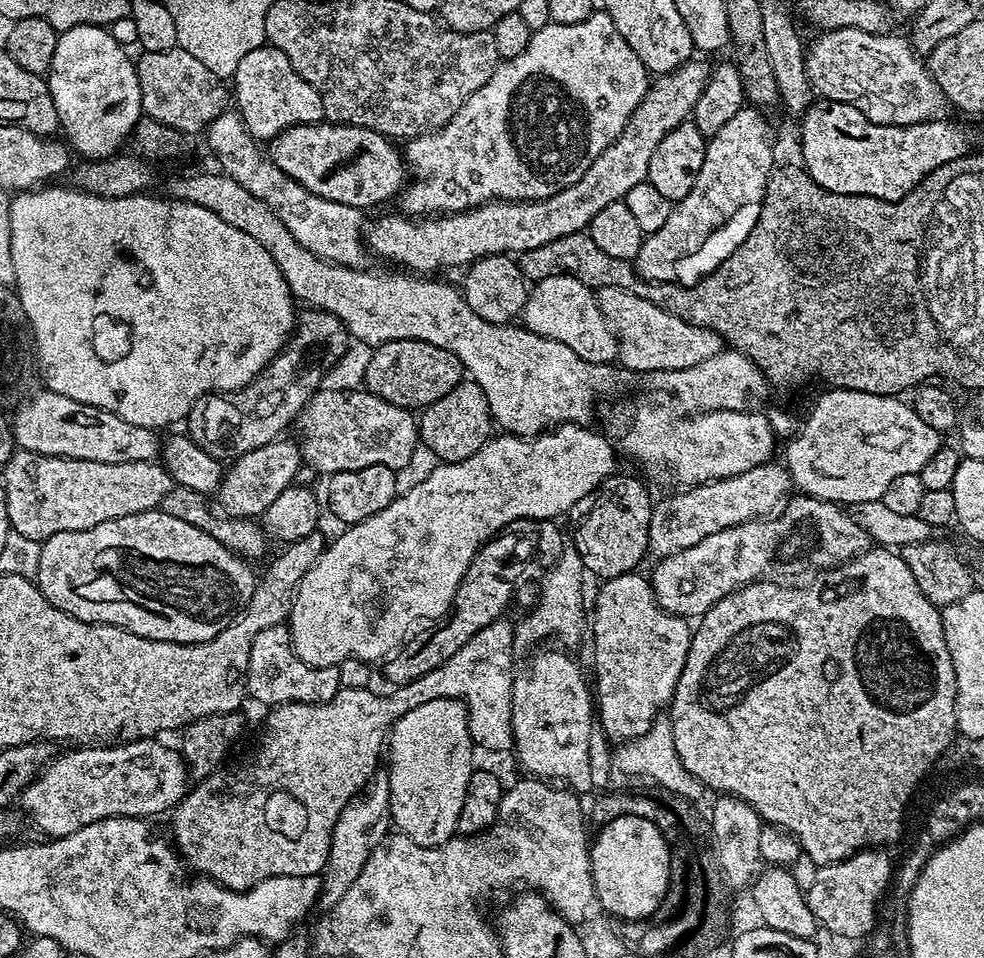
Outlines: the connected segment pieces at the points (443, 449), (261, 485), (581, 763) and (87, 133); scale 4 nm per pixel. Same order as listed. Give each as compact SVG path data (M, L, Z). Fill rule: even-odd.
M465 382L454 386L446 398L438 398L429 408L423 409L418 416L418 440L437 457L437 461L453 464L470 458L493 435L494 421L492 411L486 402L482 386ZM492 432L492 433L491 433Z
M288 438L273 440L266 446L258 446L258 450L250 450L246 454L237 456L227 465L216 489L215 499L220 499L218 508L226 516L246 516L249 518L263 517L266 506L282 494L282 490L293 487L296 475L300 472L302 464L302 448L291 444Z
M537 651L528 669L521 671L514 682L514 756L520 759L520 764L525 768L525 773L536 778L543 778L548 782L567 782L577 793L585 794L592 788L592 760L588 755L592 752L592 724L594 728L594 692L590 687L590 680L584 677L584 672L564 652L540 652Z
M99 24L63 29L46 73L63 135L71 151L86 160L104 160L117 155L123 149L120 147L129 143L132 127L144 110L133 57L128 57L127 50L120 48L108 32L111 31Z

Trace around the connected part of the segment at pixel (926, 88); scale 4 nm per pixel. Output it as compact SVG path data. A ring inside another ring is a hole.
M843 28L833 32L821 31L816 41L809 43L806 48L806 67L808 80L813 89L820 92L825 101L837 100L843 104L854 106L854 110L862 110L870 122L878 122L886 126L910 126L927 120L943 120L949 115L950 105L948 99L938 90L938 82L934 82L928 73L927 63L909 41L902 35L889 34L875 36L866 34L866 30Z

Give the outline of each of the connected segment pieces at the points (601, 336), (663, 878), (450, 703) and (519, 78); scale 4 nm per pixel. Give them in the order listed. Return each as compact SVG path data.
M551 276L535 281L531 285L528 301L522 313L522 324L534 334L554 338L558 342L570 346L570 350L574 350L574 354L578 354L578 358L582 358L586 362L611 364L620 354L620 341L617 340L615 332L612 331L608 320L602 314L597 293L576 276Z
M634 816L614 818L596 833L590 851L595 899L605 908L601 909L609 917L622 920L647 921L655 917L656 908L668 889L672 869L669 841L652 822Z
M450 697L434 698L434 702L422 702L392 725L386 741L386 771L390 782L390 820L404 835L418 842L423 848L443 848L444 843L457 835L458 814L462 814L462 801L466 798L466 786L474 770L474 734L468 728L468 712L461 700Z
M593 11L592 15L576 25L547 24L542 30L529 35L526 50L522 50L520 57L515 56L509 60L500 61L494 74L490 74L490 82L486 82L486 86L482 86L482 90L474 90L474 94L470 94L470 98L466 98L462 110L458 110L458 114L454 114L454 118L450 118L450 122L446 122L446 126L421 136L413 136L405 143L408 145L403 145L404 163L410 169L411 175L412 172L416 175L416 180L409 179L406 187L399 193L399 211L413 218L431 218L437 214L466 212L469 208L479 208L480 205L490 204L493 200L545 200L550 198L554 194L558 194L558 190L566 190L566 186L578 182L582 178L582 174L586 174L586 170L590 170L590 162L594 162L594 158L598 158L598 154L602 154L602 150L606 150L606 146L610 146L616 141L618 134L622 134L630 114L634 114L634 110L638 110L649 87L650 73L647 66L639 60L638 54L630 48L626 39L622 38L605 11Z

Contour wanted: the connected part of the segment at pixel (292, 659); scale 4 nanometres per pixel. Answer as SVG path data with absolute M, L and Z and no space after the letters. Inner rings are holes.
M287 623L278 626L269 626L267 630L254 638L254 643L250 645L250 666L248 667L248 691L247 695L252 696L260 704L275 706L278 704L321 704L330 702L334 694L341 690L340 679L338 678L338 667L334 668L311 668L298 654L292 645L292 631L288 629Z

